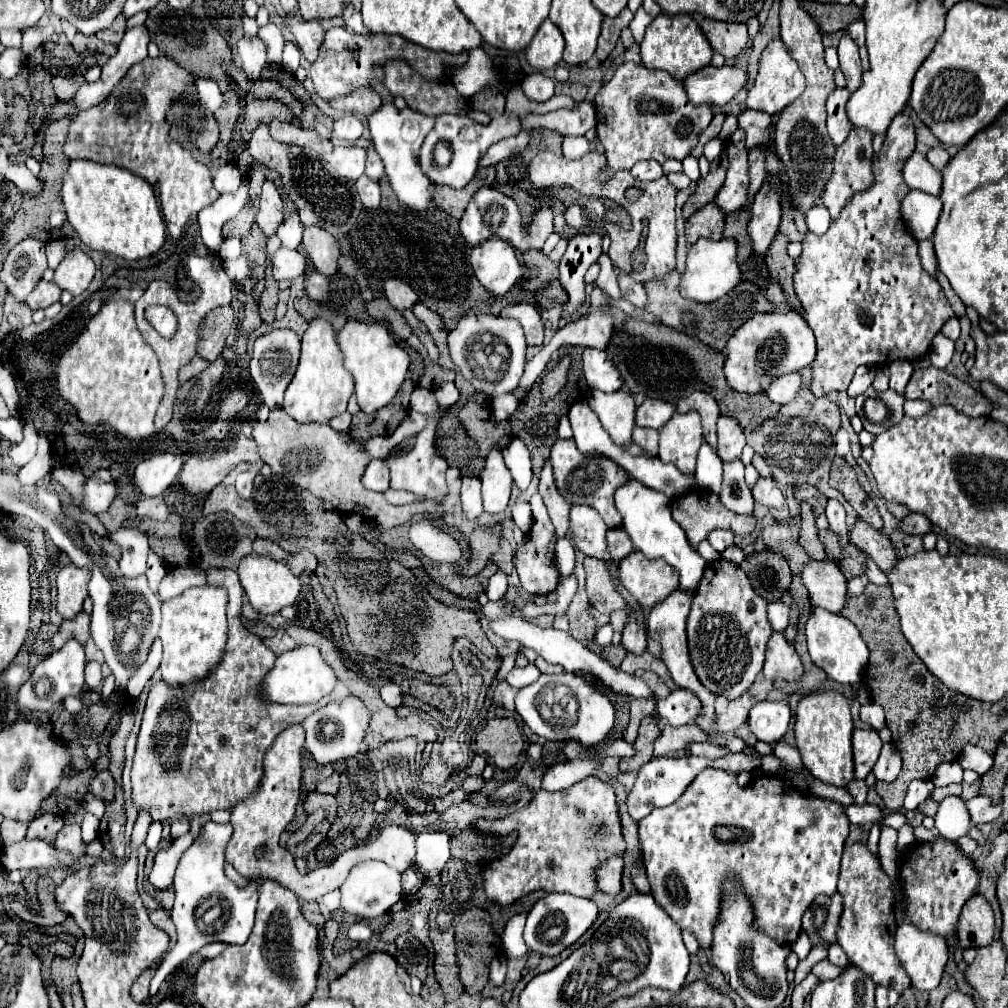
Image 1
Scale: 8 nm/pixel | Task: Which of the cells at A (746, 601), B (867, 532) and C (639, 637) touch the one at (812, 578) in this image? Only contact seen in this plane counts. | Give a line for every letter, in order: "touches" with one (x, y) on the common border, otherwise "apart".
A: apart
B: apart
C: apart

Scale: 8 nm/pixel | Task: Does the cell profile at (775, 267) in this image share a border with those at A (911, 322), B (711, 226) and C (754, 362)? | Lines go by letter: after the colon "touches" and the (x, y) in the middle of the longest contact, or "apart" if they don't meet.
A: touches (794, 288)
B: apart
C: touches (794, 309)

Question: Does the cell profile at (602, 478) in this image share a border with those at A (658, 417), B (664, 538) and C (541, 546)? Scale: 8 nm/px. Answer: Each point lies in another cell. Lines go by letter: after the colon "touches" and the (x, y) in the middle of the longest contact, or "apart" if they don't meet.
A: apart
B: touches (615, 503)
C: apart

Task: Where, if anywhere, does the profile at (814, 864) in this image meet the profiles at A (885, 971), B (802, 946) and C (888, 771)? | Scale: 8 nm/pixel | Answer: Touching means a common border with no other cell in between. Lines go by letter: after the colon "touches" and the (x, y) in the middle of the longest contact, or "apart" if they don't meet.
A: touches (839, 868)
B: touches (796, 938)
C: apart

